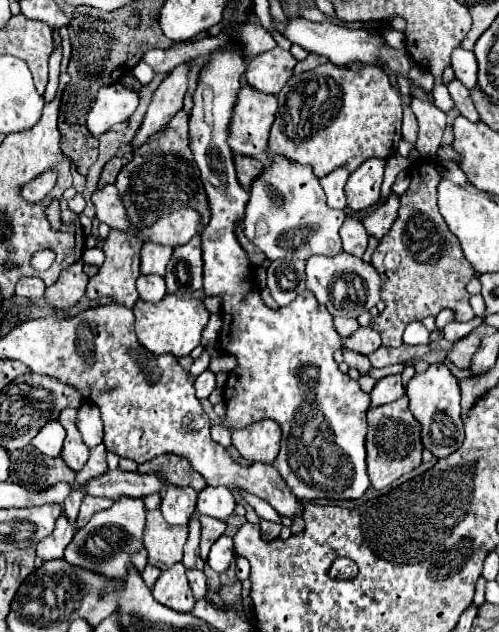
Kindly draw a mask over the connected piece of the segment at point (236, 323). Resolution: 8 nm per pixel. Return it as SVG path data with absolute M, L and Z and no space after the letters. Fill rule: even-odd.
M227 47L227 49L219 49L217 53L211 55L211 61L203 67L201 71L201 79L199 79L199 85L197 85L197 91L195 91L195 107L191 111L191 117L189 117L189 139L191 139L191 149L193 149L193 157L195 157L195 163L201 171L201 181L205 181L205 191L207 191L207 197L209 197L209 203L211 203L211 221L209 225L201 231L201 239L203 239L203 261L205 261L205 269L203 269L203 289L205 289L205 295L219 295L223 299L221 303L221 317L223 317L223 327L221 327L221 333L219 333L219 343L221 343L221 351L225 349L229 355L235 355L239 359L235 371L229 375L227 379L227 385L225 385L225 403L227 403L227 423L229 423L229 429L239 429L239 427L245 427L247 423L253 423L255 421L255 415L261 415L261 417L267 417L267 419L273 419L281 425L281 431L283 431L283 437L281 437L281 451L275 459L275 469L281 473L283 481L289 485L289 489L293 491L293 495L301 501L311 501L311 499L359 499L367 487L371 485L369 481L369 475L367 475L367 461L365 461L365 413L371 405L371 397L369 393L365 393L357 381L353 381L349 375L341 373L335 359L333 359L333 351L337 351L343 343L343 339L339 337L339 333L335 331L333 327L333 315L327 313L325 305L317 303L317 299L313 297L313 293L309 293L305 289L305 293L301 293L297 297L297 301L293 301L291 305L287 307L281 307L281 309L269 309L261 297L259 297L259 291L253 287L253 267L245 255L245 251L241 249L241 245L237 243L235 239L235 221L239 221L243 217L243 209L247 205L247 199L249 199L249 193L239 185L237 177L235 177L235 167L233 167L233 153L229 149L229 143L227 143L227 131L229 131L229 121L231 121L231 111L233 111L233 105L235 105L235 99L237 99L237 93L241 89L241 77L245 73L245 61L243 61L243 53L237 49L237 47Z

